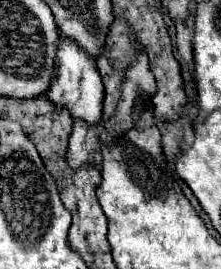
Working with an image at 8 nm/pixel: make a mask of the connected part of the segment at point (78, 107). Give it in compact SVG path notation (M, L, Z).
M62 39L56 55L56 75L50 85L50 91L46 93L52 105L60 109L68 109L72 119L82 119L90 125L96 125L102 119L102 97L104 97L104 87L100 73L96 69L96 61L88 57L76 43L70 39Z

